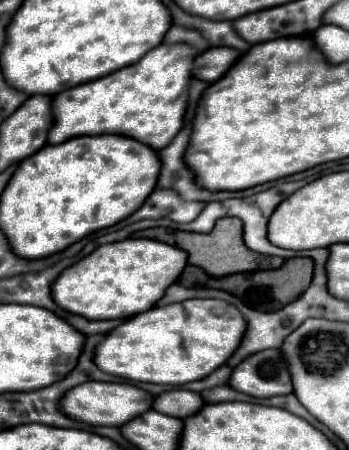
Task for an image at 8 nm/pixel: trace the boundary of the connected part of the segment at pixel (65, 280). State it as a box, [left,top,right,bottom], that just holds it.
[51,238,187,320]

